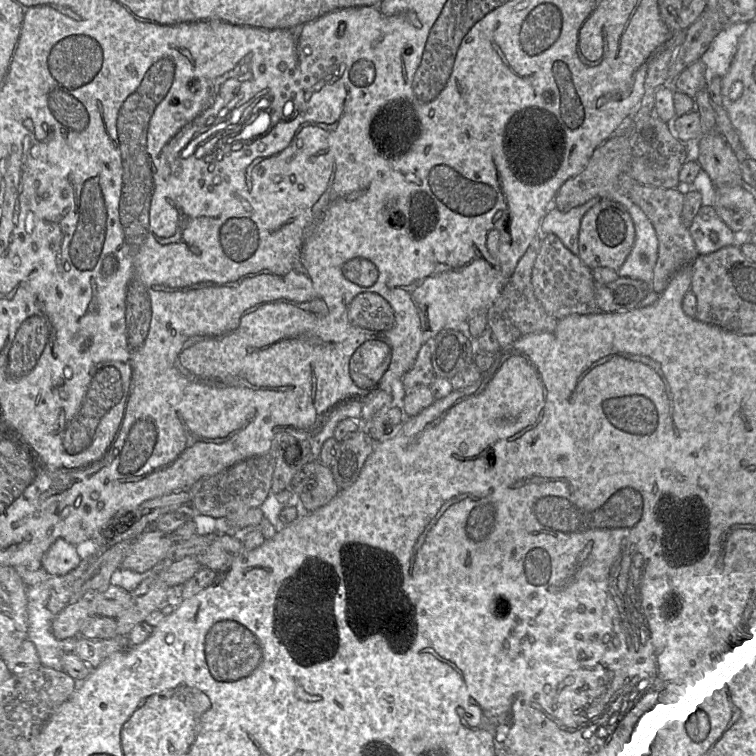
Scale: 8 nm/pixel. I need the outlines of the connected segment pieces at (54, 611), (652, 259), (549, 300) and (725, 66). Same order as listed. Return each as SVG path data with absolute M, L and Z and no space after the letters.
M84 558L74 570L65 575L52 576L39 584L27 586L28 640L35 645L41 664L57 671L62 671L62 655L66 651L72 651L72 640L55 638L52 633L52 622L65 607L77 601L73 587L87 571L90 561L91 558Z
M615 191L606 199L621 203L631 215L635 226L633 248L622 266L616 270L618 275L640 279L652 286L659 249L658 237L652 222L643 210L621 191Z
M554 234L541 235L539 253L533 265L531 282L535 297L550 316L560 320L572 314L598 311L592 270Z
M740 22L725 27L712 41L701 60L707 67L708 75L723 77L727 74L737 52L738 41L749 23Z

